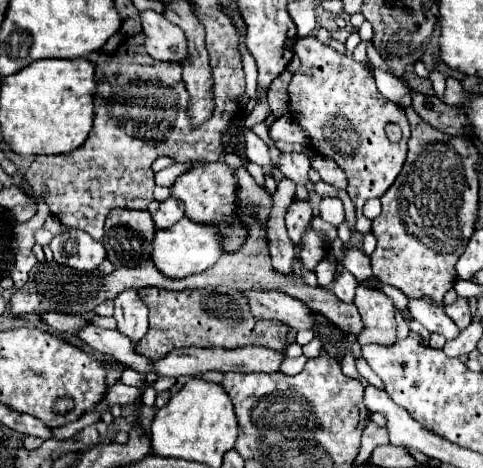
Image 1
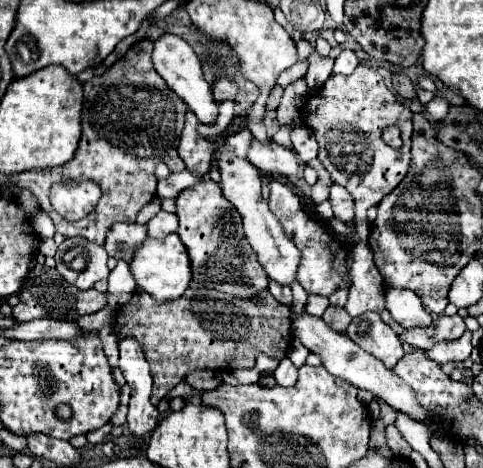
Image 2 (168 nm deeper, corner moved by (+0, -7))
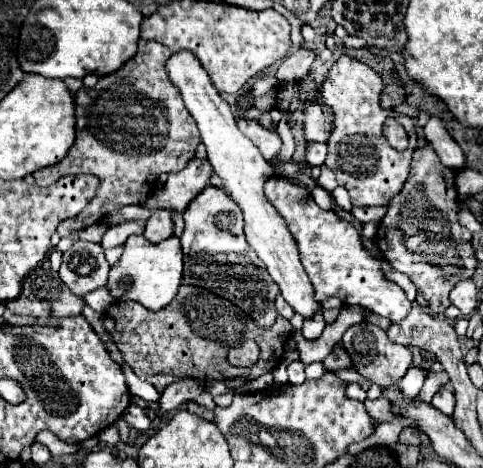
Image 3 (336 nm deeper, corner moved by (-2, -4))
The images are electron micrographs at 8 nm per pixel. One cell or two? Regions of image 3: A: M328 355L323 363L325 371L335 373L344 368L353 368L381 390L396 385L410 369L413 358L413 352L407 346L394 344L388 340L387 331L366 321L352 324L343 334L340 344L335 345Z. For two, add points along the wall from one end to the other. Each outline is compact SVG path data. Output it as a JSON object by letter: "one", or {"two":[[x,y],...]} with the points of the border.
{"A":{"two":[[340,344],[347,356],[352,367]]}}

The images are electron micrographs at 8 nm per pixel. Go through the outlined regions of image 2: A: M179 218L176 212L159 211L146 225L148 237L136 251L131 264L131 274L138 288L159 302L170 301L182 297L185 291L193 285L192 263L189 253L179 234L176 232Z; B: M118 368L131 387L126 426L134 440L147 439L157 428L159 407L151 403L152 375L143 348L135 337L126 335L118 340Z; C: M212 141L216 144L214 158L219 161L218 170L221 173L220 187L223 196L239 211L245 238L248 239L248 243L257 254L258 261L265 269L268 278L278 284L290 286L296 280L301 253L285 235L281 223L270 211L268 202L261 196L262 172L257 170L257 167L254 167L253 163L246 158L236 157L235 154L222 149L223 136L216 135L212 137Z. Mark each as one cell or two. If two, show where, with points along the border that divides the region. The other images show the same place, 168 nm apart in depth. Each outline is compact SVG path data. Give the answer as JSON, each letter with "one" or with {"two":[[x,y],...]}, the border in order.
{"A":{"two":[[175,232],[170,232],[161,238],[148,236]]},"B":"one","C":"one"}

